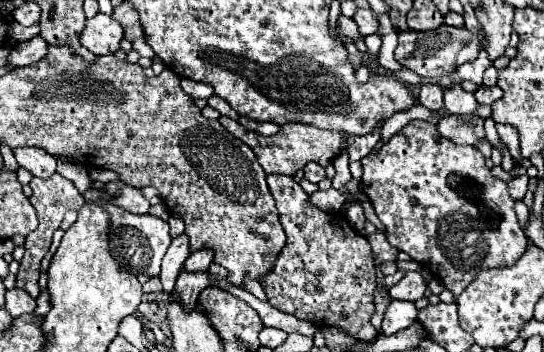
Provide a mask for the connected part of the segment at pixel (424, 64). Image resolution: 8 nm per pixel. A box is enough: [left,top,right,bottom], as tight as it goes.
[395,25,481,79]

